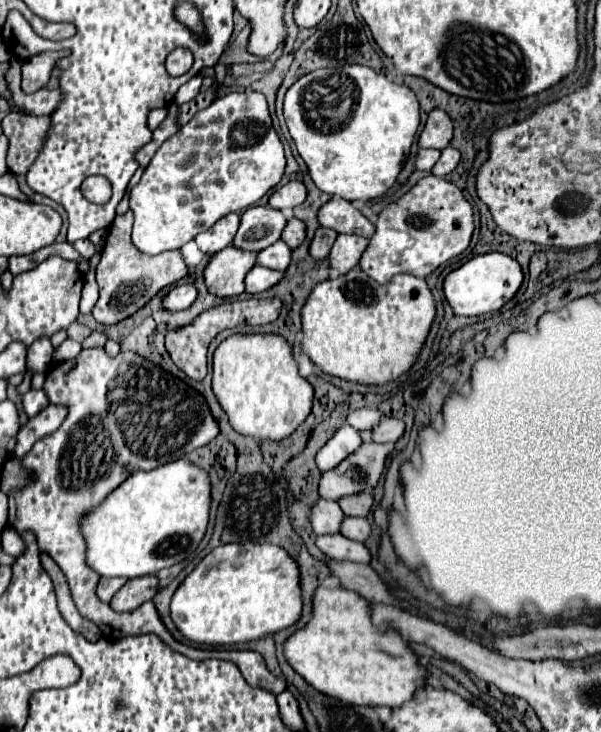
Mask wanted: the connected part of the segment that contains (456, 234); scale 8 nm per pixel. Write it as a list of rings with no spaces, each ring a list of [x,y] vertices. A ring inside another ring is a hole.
[[[436,175],[420,179],[398,201],[388,203],[374,223],[376,231],[360,259],[360,269],[378,283],[388,283],[396,273],[428,277],[438,265],[460,255],[474,231],[474,213],[462,191]]]

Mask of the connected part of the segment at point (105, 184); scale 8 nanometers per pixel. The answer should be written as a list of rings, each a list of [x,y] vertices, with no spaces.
[[[90,177],[90,179],[86,179],[81,185],[81,191],[88,201],[98,205],[108,203],[110,195],[112,195],[110,181],[102,179],[102,177]]]

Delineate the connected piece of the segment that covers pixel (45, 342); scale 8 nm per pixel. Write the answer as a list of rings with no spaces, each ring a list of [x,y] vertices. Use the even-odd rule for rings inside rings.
[[[42,337],[38,341],[34,341],[28,347],[28,359],[26,359],[26,373],[30,375],[38,375],[48,371],[50,367],[50,359],[52,359],[52,343],[48,337]]]

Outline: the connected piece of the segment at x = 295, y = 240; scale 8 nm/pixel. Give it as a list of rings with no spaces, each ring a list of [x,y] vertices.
[[[290,217],[284,231],[282,231],[282,241],[288,245],[288,247],[298,247],[306,237],[306,231],[304,231],[304,223],[296,217]]]

